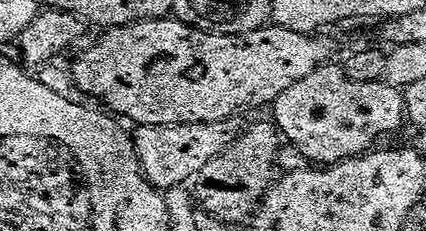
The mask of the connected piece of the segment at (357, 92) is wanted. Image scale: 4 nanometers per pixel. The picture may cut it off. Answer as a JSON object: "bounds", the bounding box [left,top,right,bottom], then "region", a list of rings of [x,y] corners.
{"bounds":[271,65,400,168],"region":[[[326,65],[311,72],[309,78],[291,84],[271,106],[272,121],[284,141],[288,145],[290,142],[303,157],[310,158],[313,161],[310,163],[325,168],[366,153],[365,142],[373,142],[373,134],[381,139],[396,135],[398,131],[393,122],[400,122],[397,98],[393,98],[398,87],[380,81],[357,83],[348,78],[340,65],[333,65]]]}

